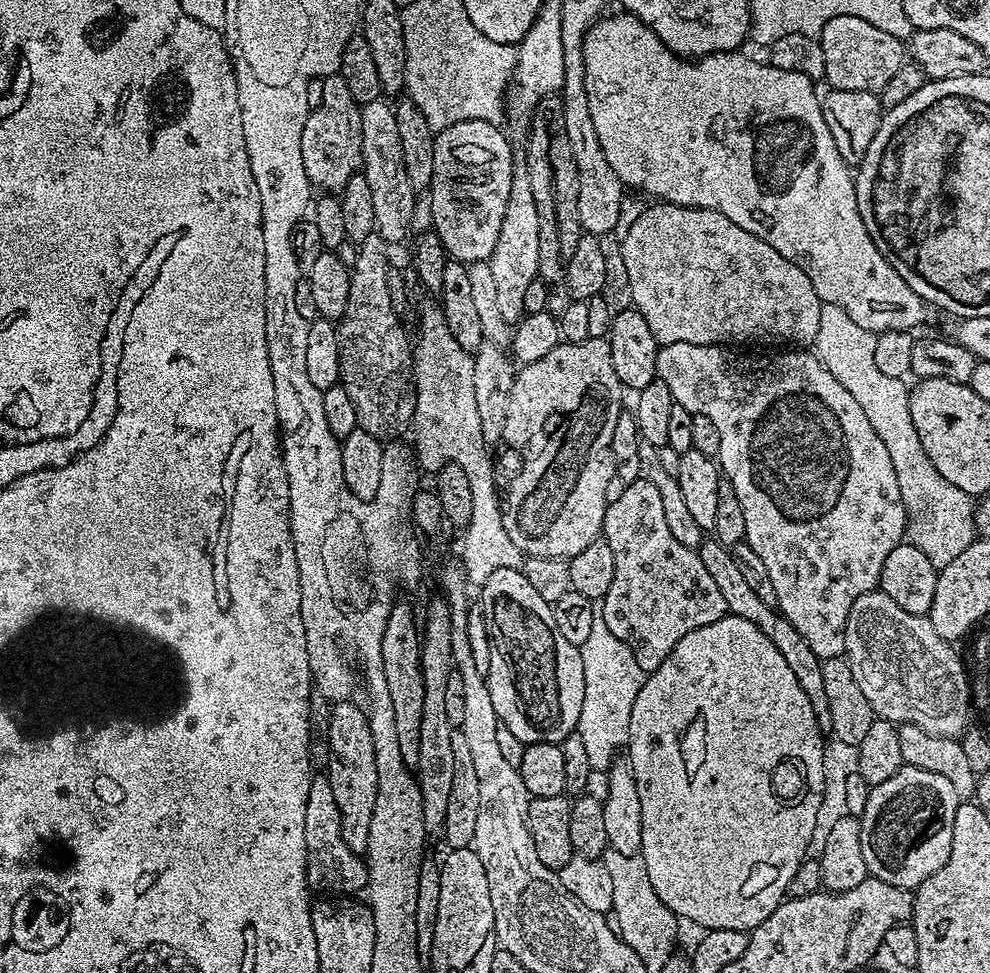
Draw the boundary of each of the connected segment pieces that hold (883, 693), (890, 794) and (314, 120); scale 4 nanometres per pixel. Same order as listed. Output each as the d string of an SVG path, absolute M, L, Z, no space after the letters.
M877 590L866 594L858 594L858 598L854 598L854 606L850 606L850 618L846 618L844 656L848 661L850 670L854 670L854 679L856 679L858 686L862 689L862 694L866 694L866 702L870 702L873 713L881 720L891 720L897 726L901 724L922 726L922 730L939 736L959 738L964 735L964 729L969 727L970 724L970 720L968 720L968 704L970 705L969 680L968 673L965 671L965 661L962 659L961 654L959 656L952 648L955 647L949 641L944 640L938 634L938 630L934 630L934 626L927 616L910 614L907 610L902 610L902 606L897 606L885 592Z
M905 764L903 768L900 768L898 774L892 775L891 778L886 778L886 782L871 785L866 798L866 810L858 818L860 833L862 834L862 858L866 858L869 877L882 882L890 882L890 886L915 890L922 882L926 882L926 878L930 878L930 874L942 870L942 866L946 866L946 858L950 858L950 846L954 838L954 830L952 829L954 826L954 814L958 810L960 803L962 803L960 796L954 794L954 785L947 778L942 778L942 774L930 774L930 770L918 770L909 764Z
M338 74L325 76L322 79L322 102L318 102L315 108L311 109L306 118L306 126L302 126L302 166L305 176L313 189L324 194L339 193L341 188L350 182L352 176L361 171L362 165L362 118L360 117L361 105L357 104L346 82Z

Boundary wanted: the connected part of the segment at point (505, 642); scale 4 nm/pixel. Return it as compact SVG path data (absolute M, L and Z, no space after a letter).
M520 568L494 570L494 574L490 574L490 578L486 578L486 582L479 589L479 592L478 604L484 610L486 634L490 638L490 666L486 673L486 679L490 698L494 702L494 710L498 714L500 722L506 726L506 730L510 730L510 734L514 734L514 738L518 738L525 746L529 744L560 744L570 733L576 730L578 714L582 714L582 694L586 694L586 678L582 674L580 649L575 648L570 642L566 642L566 637L558 631L558 626L554 623L552 605L542 602L542 597L534 591L534 586L530 586L530 582L526 582L524 573Z

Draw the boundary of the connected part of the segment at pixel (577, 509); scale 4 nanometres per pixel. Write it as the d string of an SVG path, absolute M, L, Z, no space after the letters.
M589 336L577 344L561 342L546 358L538 358L538 362L525 364L517 371L514 386L510 386L510 406L506 406L502 440L520 455L520 469L509 482L508 493L503 493L500 509L510 542L525 557L568 560L586 550L590 542L601 539L610 499L608 487L616 480L610 441L614 439L614 426L622 411L620 392L622 385L618 374L614 374L610 342L603 336Z

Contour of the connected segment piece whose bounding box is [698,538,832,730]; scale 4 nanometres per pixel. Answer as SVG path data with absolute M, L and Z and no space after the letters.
M705 538L701 540L698 551L702 558L702 566L706 566L710 579L718 585L729 613L738 618L746 618L746 622L754 622L758 630L762 630L762 634L766 634L766 638L770 638L770 642L778 646L778 654L782 654L790 670L794 670L794 678L798 678L798 686L806 690L806 698L810 698L810 706L814 706L818 726L822 730L831 729L830 702L826 702L826 689L822 683L822 662L814 654L814 650L810 650L810 642L806 642L806 638L802 638L802 634L798 634L798 630L794 630L794 626L790 626L788 619L773 605L762 602L762 598L758 598L754 590L750 590L749 584L743 578L742 566L738 566L738 562L733 558L732 548L729 545L715 538Z

